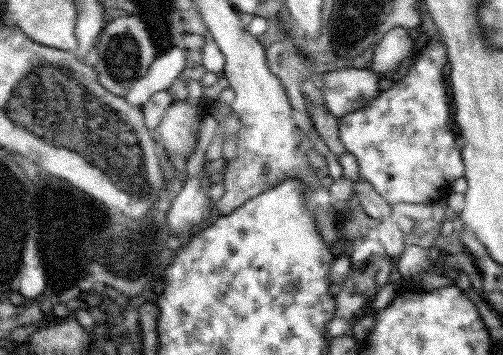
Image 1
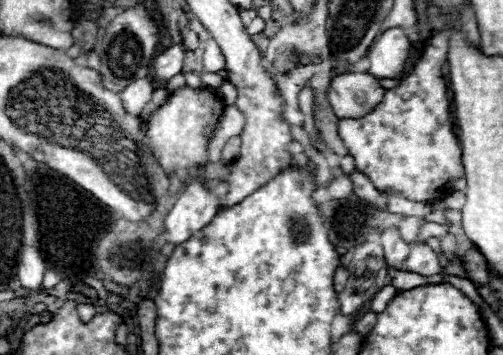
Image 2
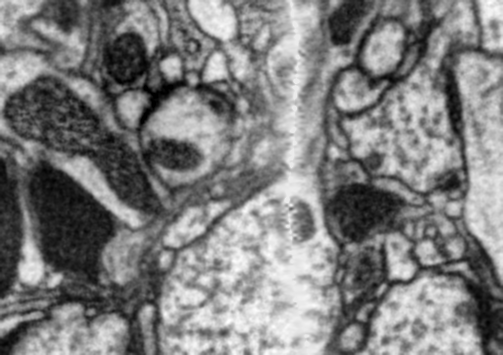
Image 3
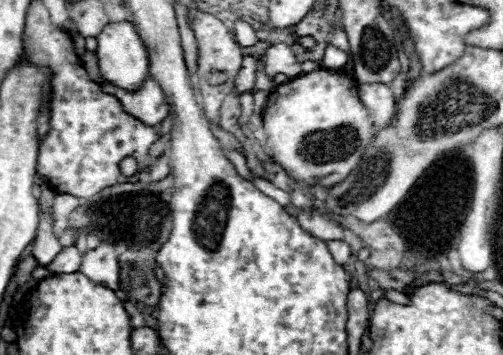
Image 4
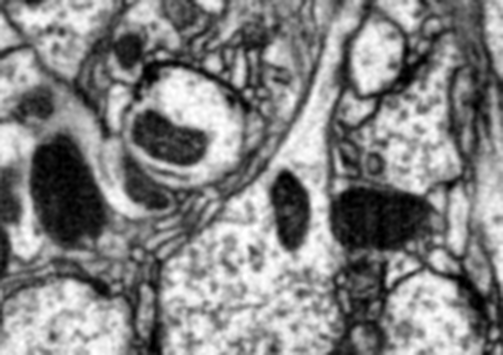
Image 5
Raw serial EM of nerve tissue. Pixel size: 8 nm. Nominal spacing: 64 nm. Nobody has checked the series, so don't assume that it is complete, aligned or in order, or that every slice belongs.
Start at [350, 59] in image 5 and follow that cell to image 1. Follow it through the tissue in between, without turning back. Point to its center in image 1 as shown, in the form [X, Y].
[395, 48]

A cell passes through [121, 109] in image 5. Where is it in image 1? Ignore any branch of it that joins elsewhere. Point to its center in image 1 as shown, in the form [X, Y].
[166, 69]

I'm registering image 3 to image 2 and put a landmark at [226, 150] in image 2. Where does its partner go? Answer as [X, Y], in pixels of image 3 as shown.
[227, 157]

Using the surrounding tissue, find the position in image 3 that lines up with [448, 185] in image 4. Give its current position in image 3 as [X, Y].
[55, 192]

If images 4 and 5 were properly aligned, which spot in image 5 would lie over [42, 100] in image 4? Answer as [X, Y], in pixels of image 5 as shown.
[460, 100]

